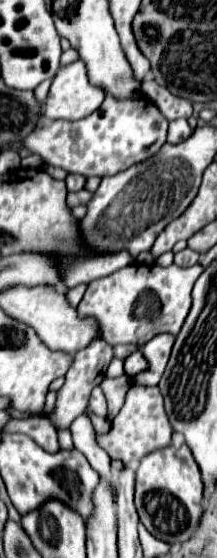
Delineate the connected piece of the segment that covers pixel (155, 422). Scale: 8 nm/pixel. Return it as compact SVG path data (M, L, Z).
M131 385L125 403L115 419L111 419L111 429L103 435L97 433L97 443L109 453L113 459L125 461L129 467L135 467L141 457L145 457L151 451L163 449L171 443L171 425L167 419L167 413L163 409L163 397L157 387L141 387L141 385Z

